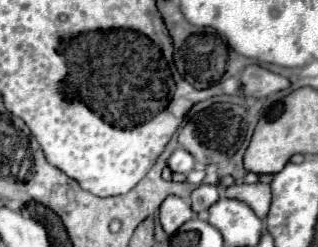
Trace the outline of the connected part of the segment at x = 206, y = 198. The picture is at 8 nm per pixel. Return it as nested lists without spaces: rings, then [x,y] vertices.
[[[199,185],[193,193],[191,193],[191,207],[195,213],[209,209],[213,203],[217,203],[221,197],[219,189],[215,185]]]

